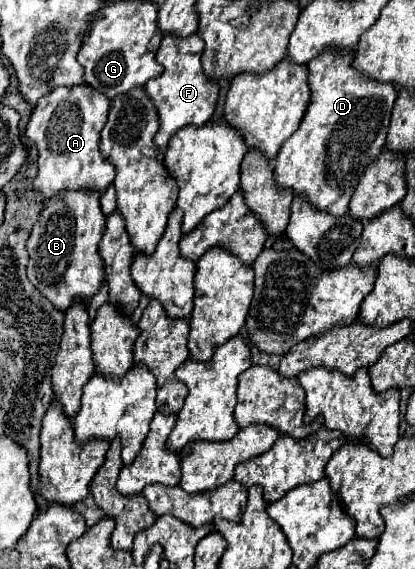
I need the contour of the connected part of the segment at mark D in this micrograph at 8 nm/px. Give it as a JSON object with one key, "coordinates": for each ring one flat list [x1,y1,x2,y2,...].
{"coordinates":[[324,51,308,63,310,103,296,133,282,145,274,181,280,189,290,189,294,197,304,197,316,209,330,215,346,215,352,191,368,163,380,157,386,143,388,123,396,91,388,83,376,83,352,69,354,55]]}

